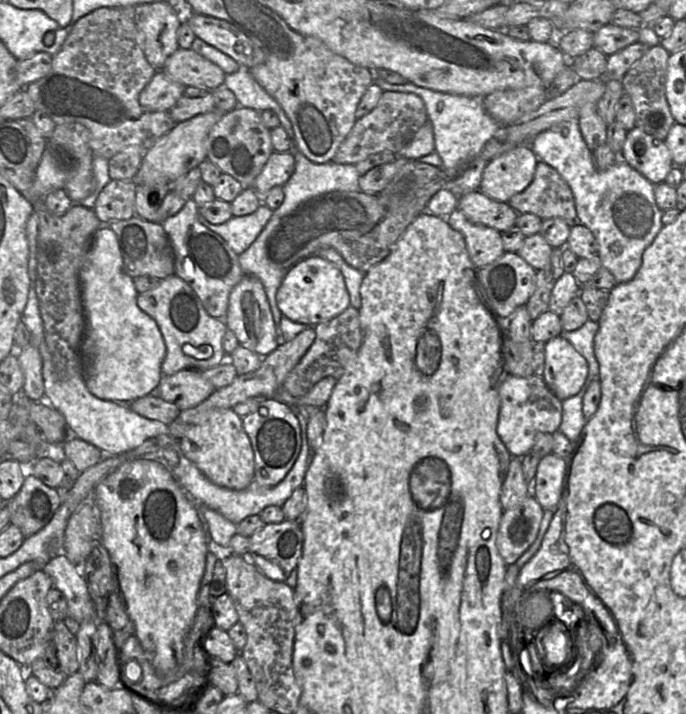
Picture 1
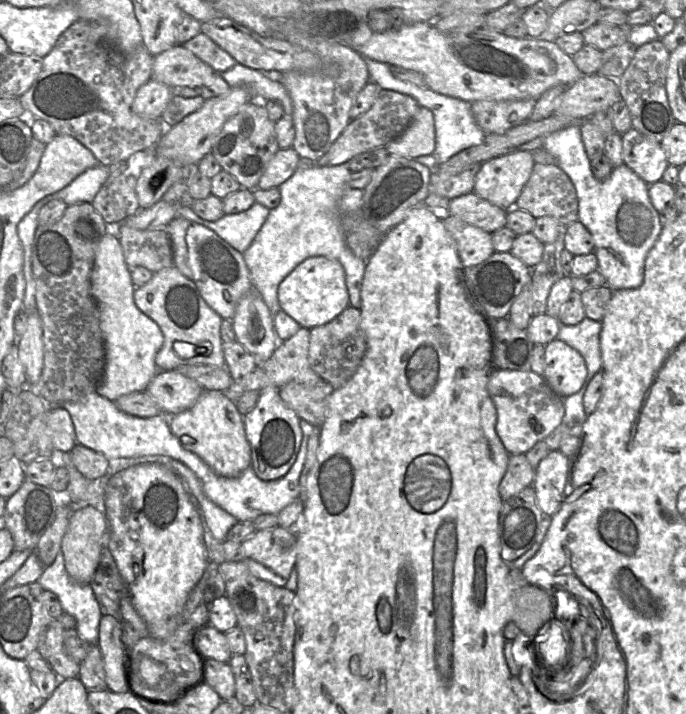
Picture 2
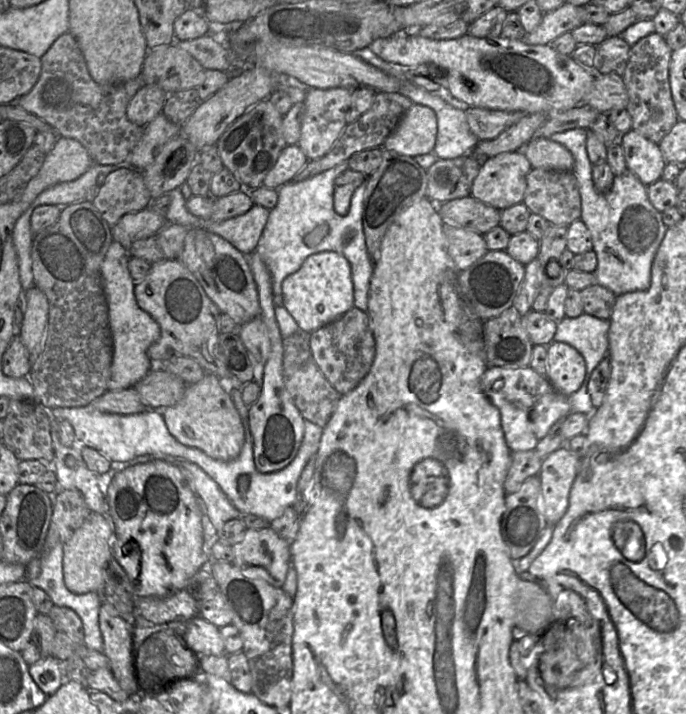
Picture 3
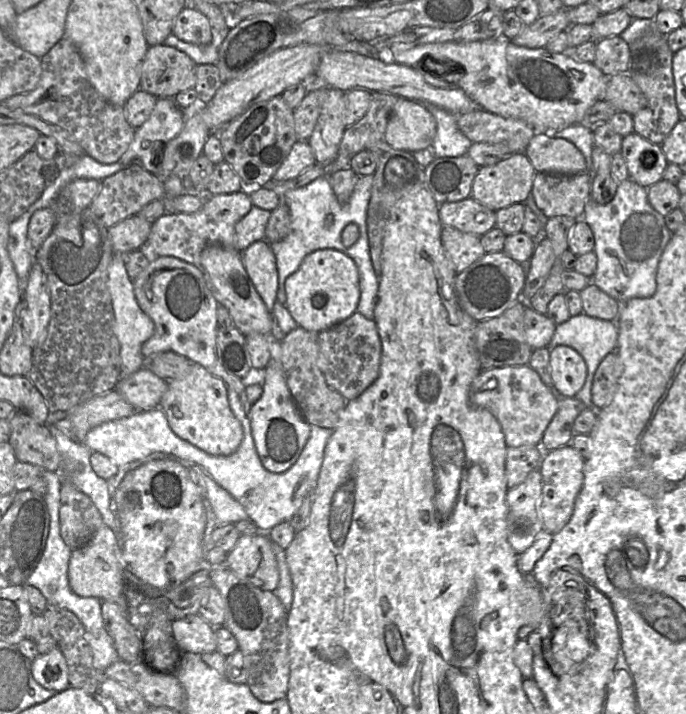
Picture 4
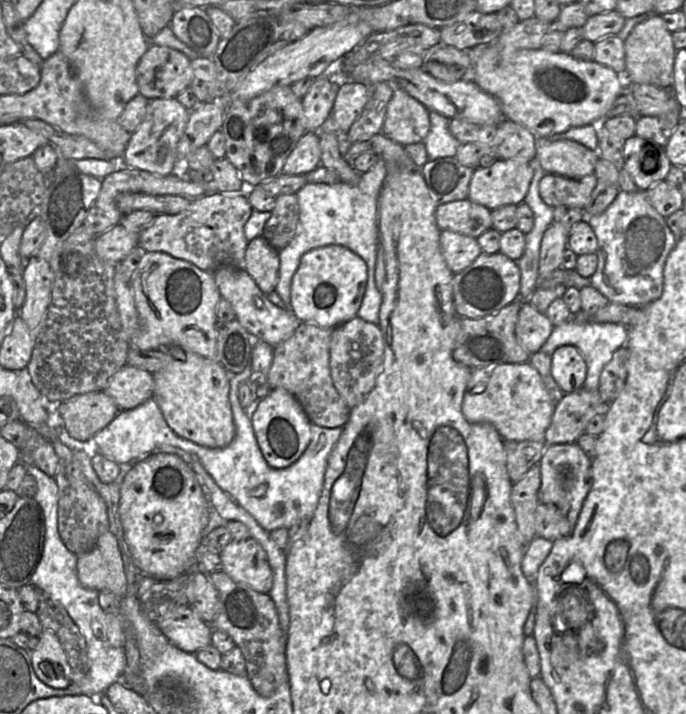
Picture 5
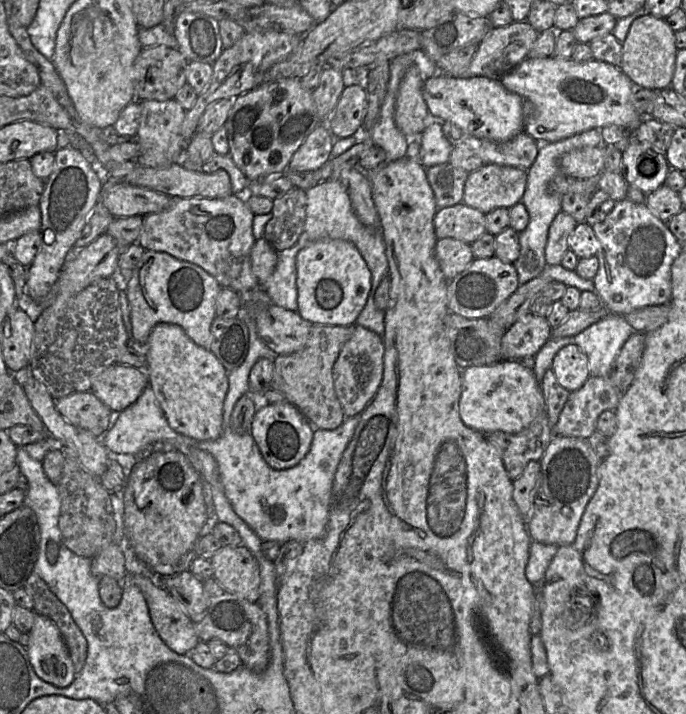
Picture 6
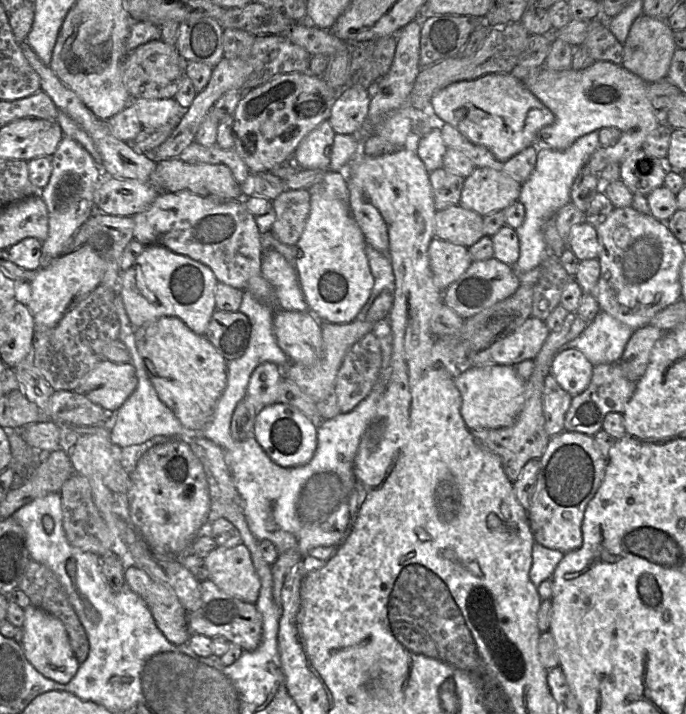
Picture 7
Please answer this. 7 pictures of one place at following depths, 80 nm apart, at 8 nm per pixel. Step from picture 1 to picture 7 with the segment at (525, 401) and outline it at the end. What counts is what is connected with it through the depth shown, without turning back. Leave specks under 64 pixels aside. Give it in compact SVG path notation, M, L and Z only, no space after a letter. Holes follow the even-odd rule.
M514 366L464 367L455 374L454 382L462 398L460 413L469 430L511 426L516 421L525 401L526 382L518 376Z

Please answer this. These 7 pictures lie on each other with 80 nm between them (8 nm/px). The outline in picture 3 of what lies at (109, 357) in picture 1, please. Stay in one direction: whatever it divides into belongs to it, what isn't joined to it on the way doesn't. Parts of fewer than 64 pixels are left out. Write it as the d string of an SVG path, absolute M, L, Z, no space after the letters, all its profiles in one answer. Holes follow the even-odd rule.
M112 241L101 264L101 278L108 305L109 324L113 337L113 359L108 391L130 388L141 381L152 369L147 349L161 336L159 324L142 310L134 296L135 282L128 269L127 249L119 242Z

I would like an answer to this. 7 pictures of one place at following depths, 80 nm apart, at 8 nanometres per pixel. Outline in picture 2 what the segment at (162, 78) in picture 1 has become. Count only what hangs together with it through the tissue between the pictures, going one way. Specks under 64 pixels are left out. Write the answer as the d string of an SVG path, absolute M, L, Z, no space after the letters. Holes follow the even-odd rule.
M151 78L138 89L132 103L132 110L145 119L161 119L173 96L173 88Z

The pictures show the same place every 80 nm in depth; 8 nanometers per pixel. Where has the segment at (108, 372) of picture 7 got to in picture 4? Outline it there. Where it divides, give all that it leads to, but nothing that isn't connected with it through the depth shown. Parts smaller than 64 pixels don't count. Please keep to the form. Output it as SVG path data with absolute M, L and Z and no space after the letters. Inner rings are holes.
M141 368L132 375L121 378L116 384L117 391L136 411L160 408L160 402L168 383L150 370Z

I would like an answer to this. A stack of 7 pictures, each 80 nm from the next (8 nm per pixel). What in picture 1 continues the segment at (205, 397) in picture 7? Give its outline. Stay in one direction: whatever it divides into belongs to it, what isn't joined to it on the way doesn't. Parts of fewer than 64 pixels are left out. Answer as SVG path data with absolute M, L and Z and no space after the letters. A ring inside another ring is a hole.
M220 409L212 412L202 424L189 429L179 441L184 456L191 461L212 483L230 490L240 491L247 488L254 479L254 453L250 439L245 433L242 418L233 409Z

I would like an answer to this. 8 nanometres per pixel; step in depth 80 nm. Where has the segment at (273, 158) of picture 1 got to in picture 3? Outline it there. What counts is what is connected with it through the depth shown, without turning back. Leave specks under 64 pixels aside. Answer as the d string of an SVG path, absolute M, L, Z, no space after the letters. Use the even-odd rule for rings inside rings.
M298 144L287 145L264 178L262 186L278 189L280 186L292 181L308 161L307 156Z

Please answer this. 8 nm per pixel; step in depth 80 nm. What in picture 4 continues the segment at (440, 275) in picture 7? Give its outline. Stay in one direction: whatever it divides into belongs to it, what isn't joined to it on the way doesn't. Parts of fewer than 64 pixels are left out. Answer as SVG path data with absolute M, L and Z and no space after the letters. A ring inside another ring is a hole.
M443 226L442 243L457 273L464 271L486 253L481 236L462 232L452 226Z

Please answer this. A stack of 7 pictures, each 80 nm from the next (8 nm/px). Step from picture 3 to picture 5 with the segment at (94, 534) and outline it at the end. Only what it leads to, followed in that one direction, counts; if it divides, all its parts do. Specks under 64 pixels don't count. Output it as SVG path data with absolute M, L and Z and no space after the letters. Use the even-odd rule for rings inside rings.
M110 532L101 535L92 550L77 556L77 577L85 588L108 590L121 599L126 594L126 575L117 539Z

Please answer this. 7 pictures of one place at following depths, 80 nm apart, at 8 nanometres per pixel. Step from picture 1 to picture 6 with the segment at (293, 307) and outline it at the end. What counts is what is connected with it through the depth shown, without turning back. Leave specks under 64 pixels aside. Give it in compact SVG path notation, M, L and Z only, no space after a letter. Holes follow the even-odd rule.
M320 239L297 254L298 313L311 323L355 325L371 289L371 271L354 243Z

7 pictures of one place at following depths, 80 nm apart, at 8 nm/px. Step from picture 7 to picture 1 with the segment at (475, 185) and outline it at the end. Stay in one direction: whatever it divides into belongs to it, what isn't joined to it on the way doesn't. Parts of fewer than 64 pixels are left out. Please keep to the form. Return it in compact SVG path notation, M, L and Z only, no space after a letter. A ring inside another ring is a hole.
M529 144L518 145L488 161L483 172L480 191L494 200L508 203L511 197L524 191L531 184L538 161L538 157Z

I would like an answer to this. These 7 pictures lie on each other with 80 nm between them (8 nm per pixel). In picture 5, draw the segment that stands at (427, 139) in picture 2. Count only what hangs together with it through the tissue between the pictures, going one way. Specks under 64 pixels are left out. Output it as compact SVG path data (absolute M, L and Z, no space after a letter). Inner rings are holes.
M393 88L382 133L402 146L423 142L430 130L428 109L403 89Z

